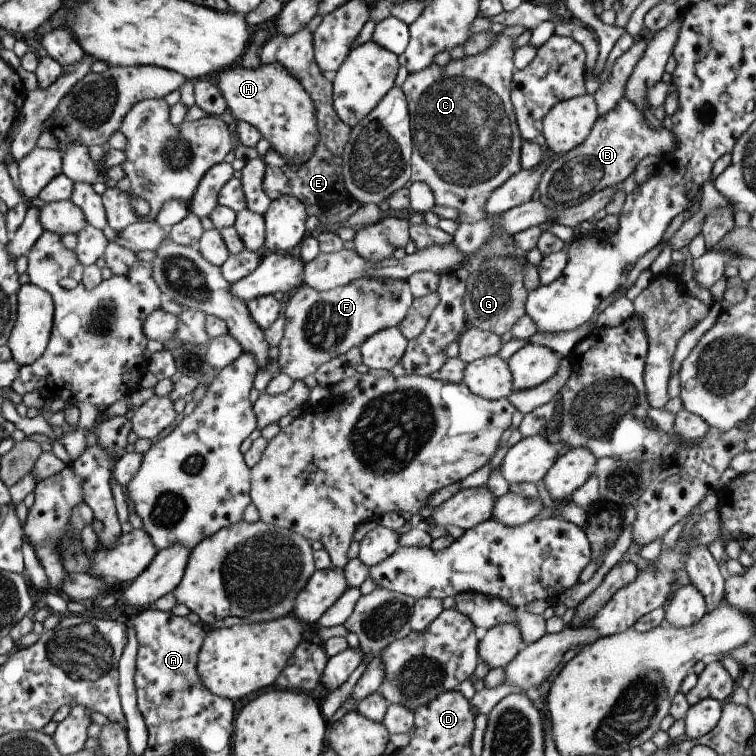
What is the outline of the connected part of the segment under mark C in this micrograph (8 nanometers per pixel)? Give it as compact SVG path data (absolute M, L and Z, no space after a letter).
M522 25L506 26L502 32L494 33L491 44L473 56L463 55L462 58L457 60L449 59L444 66L436 65L431 63L427 65L427 68L422 68L417 72L409 73L406 76L400 89L406 98L406 105L409 113L409 128L411 129L411 142L412 151L410 154L410 181L419 181L425 183L434 198L434 204L438 204L444 207L452 208L457 211L458 223L474 223L482 219L483 204L485 204L487 197L498 187L501 186L511 175L520 171L520 144L522 138L518 133L518 126L514 117L512 104L510 103L510 82L512 74L515 69L511 62L511 57L514 50L511 48L514 40L525 30L526 28Z

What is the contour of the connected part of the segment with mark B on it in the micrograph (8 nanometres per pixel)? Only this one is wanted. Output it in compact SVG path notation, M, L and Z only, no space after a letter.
M623 97L607 114L597 116L581 144L556 158L545 169L536 188L537 200L551 210L578 205L598 190L623 182L634 172L635 165L644 156L651 155L663 159L667 152L675 148L675 133L664 127L660 130L652 128L643 118L642 112Z

